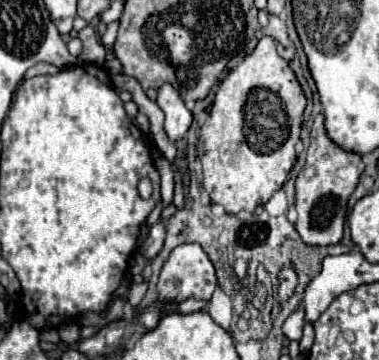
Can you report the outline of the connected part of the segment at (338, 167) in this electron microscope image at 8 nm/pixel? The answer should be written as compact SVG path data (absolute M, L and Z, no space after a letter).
M318 114L312 124L306 164L296 178L296 230L306 244L328 246L340 242L344 234L348 198L354 192L362 170L362 156L334 144L324 130L324 116Z

